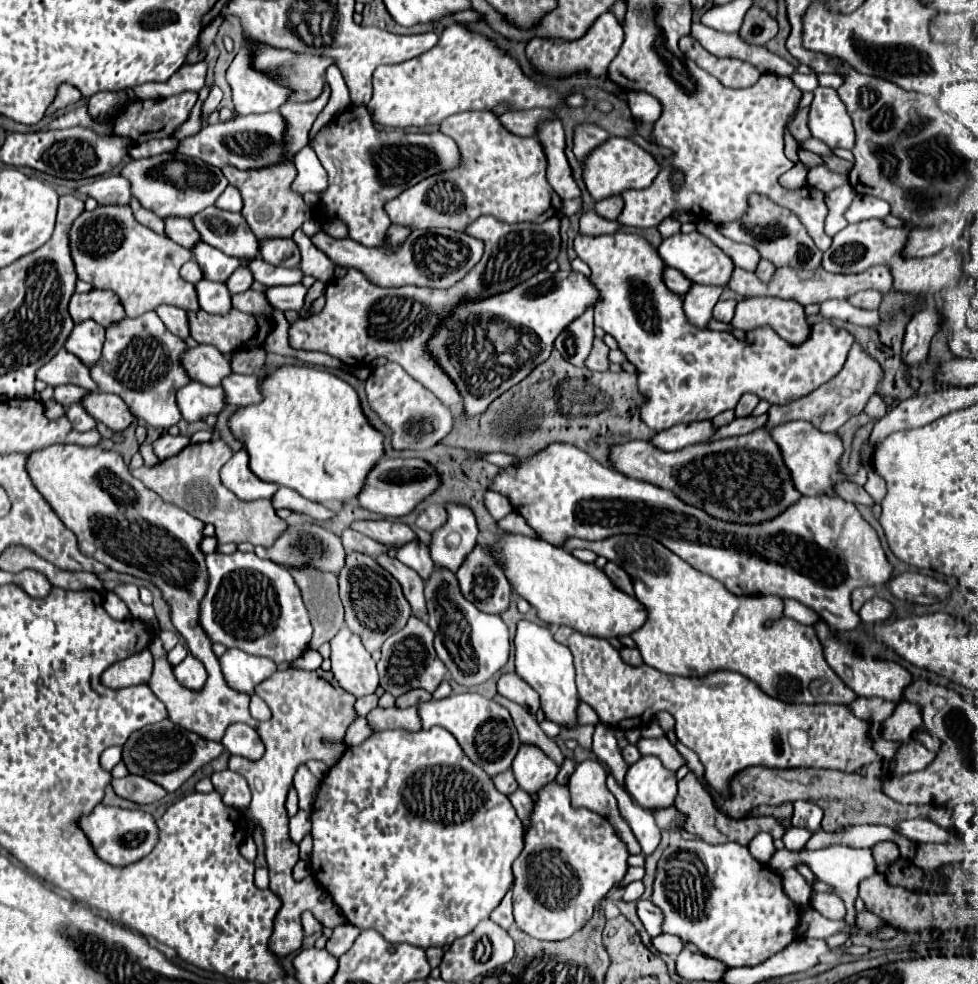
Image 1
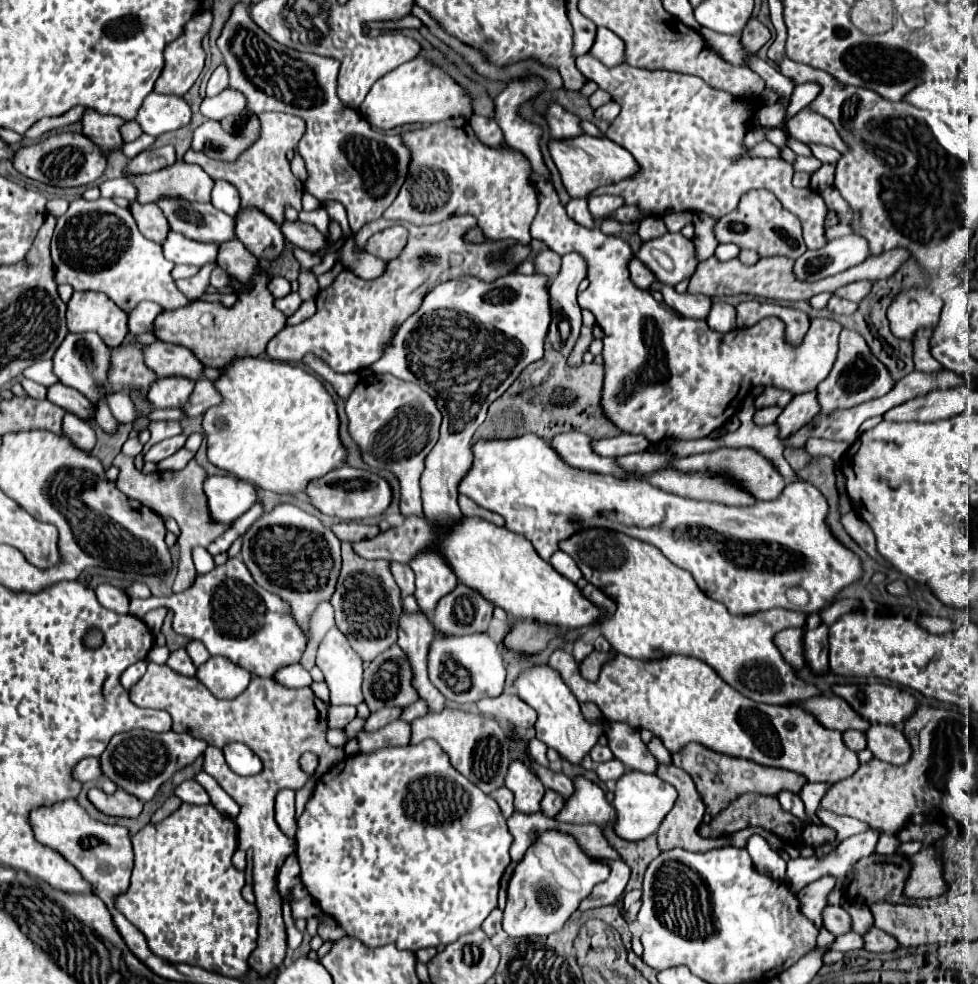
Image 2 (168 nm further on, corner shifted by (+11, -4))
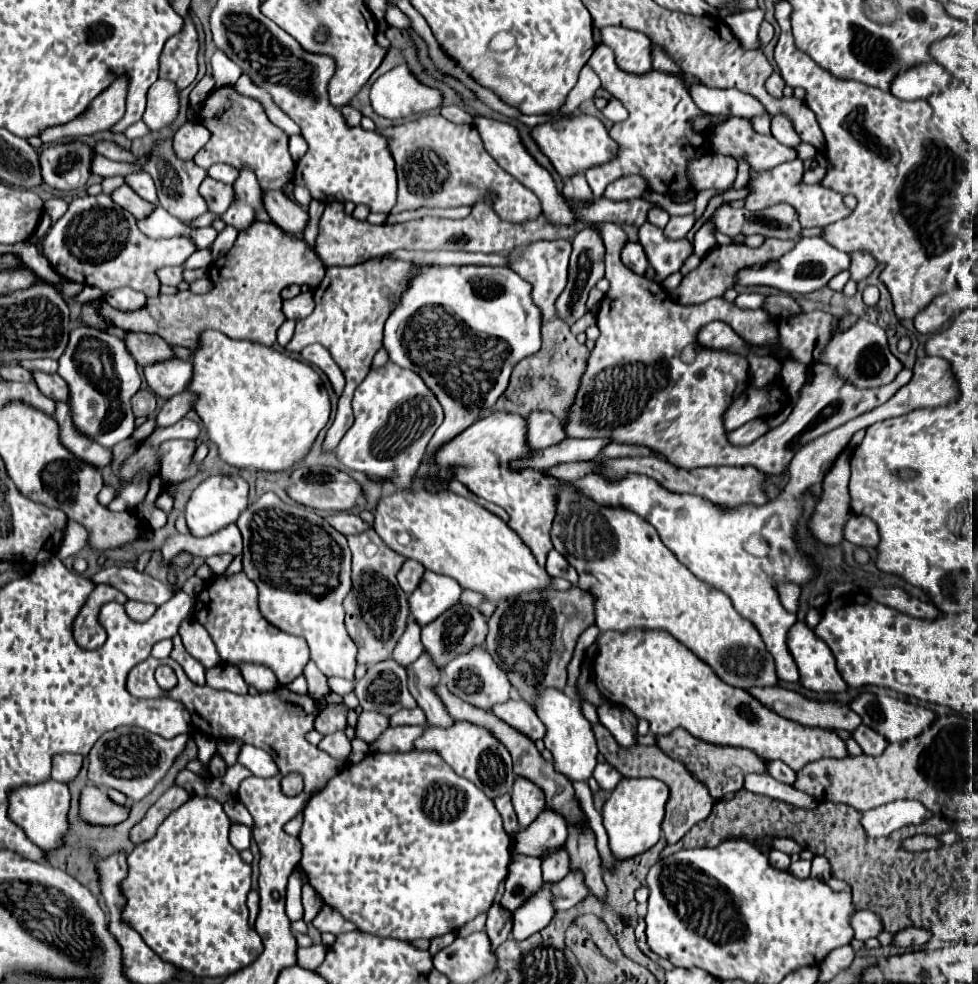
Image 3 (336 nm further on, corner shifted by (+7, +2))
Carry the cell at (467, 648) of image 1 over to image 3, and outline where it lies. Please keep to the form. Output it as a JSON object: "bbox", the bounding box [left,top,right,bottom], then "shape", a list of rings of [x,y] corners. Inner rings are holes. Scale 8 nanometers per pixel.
{"bbox":[443,647,511,711],"shape":[[[483,647],[473,649],[471,653],[463,657],[457,657],[455,661],[451,661],[451,665],[447,665],[447,669],[443,669],[443,673],[445,673],[447,687],[451,689],[451,693],[455,693],[459,699],[479,709],[491,711],[493,705],[505,703],[509,699],[511,683],[507,681],[507,675],[495,665],[495,661],[491,661],[491,655]]]}

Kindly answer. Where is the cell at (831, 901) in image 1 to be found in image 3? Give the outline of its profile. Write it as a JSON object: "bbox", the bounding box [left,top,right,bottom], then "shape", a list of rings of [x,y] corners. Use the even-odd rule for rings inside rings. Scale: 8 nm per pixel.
{"bbox":[851,911,883,941],"shape":[[[857,911],[855,917],[851,919],[851,925],[855,929],[855,939],[861,939],[861,941],[877,937],[883,931],[881,917],[873,911]]]}

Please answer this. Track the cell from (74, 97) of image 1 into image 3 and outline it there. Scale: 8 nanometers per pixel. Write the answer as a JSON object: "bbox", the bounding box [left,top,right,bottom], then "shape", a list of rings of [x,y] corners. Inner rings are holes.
{"bbox":[41,77,127,143],"shape":[[[117,77],[105,89],[105,93],[95,97],[95,101],[91,103],[91,109],[87,109],[87,113],[83,113],[83,117],[67,123],[67,125],[47,129],[47,133],[41,135],[43,143],[57,143],[65,137],[79,139],[83,135],[93,135],[97,131],[109,129],[111,125],[115,125],[115,121],[119,121],[123,117],[125,99],[127,99],[127,79]]]}

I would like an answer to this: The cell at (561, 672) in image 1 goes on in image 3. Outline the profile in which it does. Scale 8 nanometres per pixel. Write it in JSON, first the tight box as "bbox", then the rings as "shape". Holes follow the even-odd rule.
{"bbox":[537,689,599,781],"shape":[[[547,689],[545,695],[539,693],[537,715],[547,727],[547,735],[543,741],[553,755],[555,771],[565,775],[569,781],[587,781],[593,775],[599,751],[595,743],[595,735],[591,731],[591,723],[583,717],[579,701],[573,697],[567,697],[557,689]]]}

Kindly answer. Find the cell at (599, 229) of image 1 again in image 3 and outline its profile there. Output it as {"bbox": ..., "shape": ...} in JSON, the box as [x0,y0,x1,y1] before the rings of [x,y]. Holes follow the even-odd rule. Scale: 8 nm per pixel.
{"bbox":[561,173,593,201],"shape":[[[577,173],[577,175],[569,177],[569,179],[565,179],[561,193],[567,199],[579,199],[579,201],[591,201],[593,199],[593,193],[591,193],[591,189],[589,189],[583,173]]]}

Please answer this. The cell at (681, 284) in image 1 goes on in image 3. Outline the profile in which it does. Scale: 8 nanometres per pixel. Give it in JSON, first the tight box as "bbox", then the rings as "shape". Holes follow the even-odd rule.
{"bbox":[621,241,649,275],"shape":[[[627,241],[623,245],[623,249],[621,249],[621,261],[631,271],[635,271],[639,275],[645,275],[645,269],[649,267],[649,261],[647,261],[647,257],[643,253],[643,247],[639,243],[631,243],[631,241]]]}

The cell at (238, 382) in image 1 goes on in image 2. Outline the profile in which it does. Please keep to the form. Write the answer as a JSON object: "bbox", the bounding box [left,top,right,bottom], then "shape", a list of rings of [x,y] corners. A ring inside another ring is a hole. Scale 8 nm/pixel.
{"bbox":[183,379,223,417],"shape":[[[201,379],[201,381],[197,381],[197,385],[195,385],[195,391],[193,391],[193,395],[191,395],[191,403],[187,403],[187,407],[183,407],[183,411],[185,411],[189,417],[203,415],[209,407],[219,405],[221,401],[223,401],[223,397],[221,397],[221,393],[217,391],[215,381]]]}

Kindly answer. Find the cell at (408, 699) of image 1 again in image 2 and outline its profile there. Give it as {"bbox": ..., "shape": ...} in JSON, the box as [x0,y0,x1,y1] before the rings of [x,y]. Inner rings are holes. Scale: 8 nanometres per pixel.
{"bbox":[365,707,403,729],"shape":[[[385,707],[385,709],[379,709],[379,711],[375,711],[375,713],[369,715],[369,719],[365,723],[365,729],[379,729],[379,727],[383,727],[383,725],[399,719],[401,713],[403,713],[401,707]]]}

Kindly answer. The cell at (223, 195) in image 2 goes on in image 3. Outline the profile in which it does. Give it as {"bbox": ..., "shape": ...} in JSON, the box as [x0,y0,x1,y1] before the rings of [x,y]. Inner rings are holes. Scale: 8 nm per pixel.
{"bbox":[209,163,239,185],"shape":[[[217,163],[217,165],[213,165],[211,169],[209,169],[209,177],[213,177],[213,179],[219,179],[219,181],[223,181],[223,183],[229,183],[229,185],[233,185],[235,181],[235,175],[237,175],[239,171],[235,169],[235,167],[231,167],[231,165],[227,165],[227,163]]]}

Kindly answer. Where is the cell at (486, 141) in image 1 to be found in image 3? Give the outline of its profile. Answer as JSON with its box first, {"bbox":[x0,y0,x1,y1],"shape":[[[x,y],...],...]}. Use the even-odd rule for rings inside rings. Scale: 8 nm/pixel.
{"bbox":[379,115,541,223],"shape":[[[423,115],[415,121],[407,121],[401,125],[393,125],[387,129],[379,129],[379,133],[389,143],[389,153],[395,161],[395,169],[399,175],[399,197],[397,205],[391,213],[401,213],[407,209],[419,209],[419,207],[461,207],[461,205],[473,205],[475,201],[481,201],[489,191],[493,193],[493,209],[495,213],[509,223],[523,223],[539,217],[541,205],[539,199],[531,189],[521,185],[515,177],[511,177],[505,169],[497,165],[497,161],[485,151],[479,131],[473,125],[455,125],[447,121],[441,115]]]}

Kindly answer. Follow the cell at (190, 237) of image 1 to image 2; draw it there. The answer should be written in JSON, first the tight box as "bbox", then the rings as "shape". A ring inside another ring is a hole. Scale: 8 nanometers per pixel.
{"bbox":[131,201,171,245],"shape":[[[133,201],[133,203],[131,203],[131,215],[135,217],[139,231],[141,231],[147,239],[151,239],[151,241],[155,241],[155,243],[159,243],[159,245],[167,239],[171,227],[169,227],[167,217],[163,215],[163,211],[161,211],[155,203],[141,205],[141,203]]]}

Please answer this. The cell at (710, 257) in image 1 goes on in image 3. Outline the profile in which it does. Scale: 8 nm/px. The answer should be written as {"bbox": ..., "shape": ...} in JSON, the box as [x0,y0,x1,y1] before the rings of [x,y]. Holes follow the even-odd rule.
{"bbox":[639,221,693,283],"shape":[[[649,221],[639,227],[639,243],[645,249],[649,265],[655,269],[655,281],[663,283],[671,273],[679,271],[683,261],[693,253],[693,245],[683,241],[667,241],[663,231]]]}

